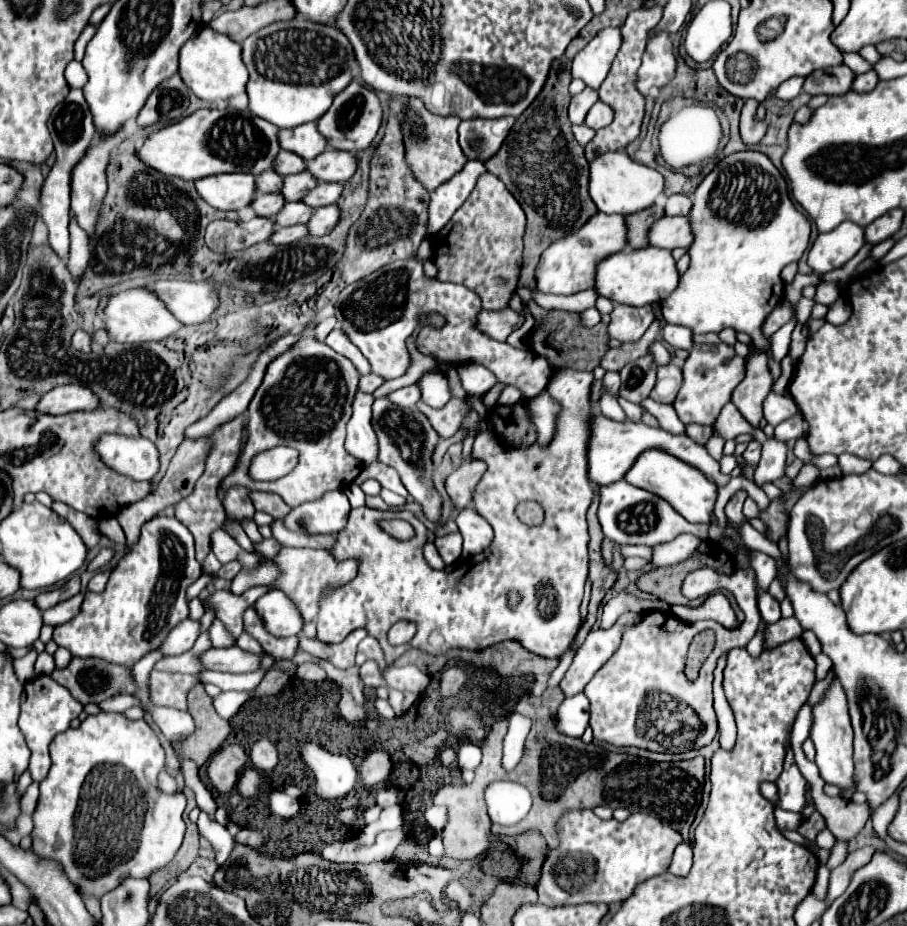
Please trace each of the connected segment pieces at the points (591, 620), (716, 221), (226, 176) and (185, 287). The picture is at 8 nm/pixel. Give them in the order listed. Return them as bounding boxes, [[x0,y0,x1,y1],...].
[[572,483,618,651],[660,151,810,347],[196,173,256,209],[152,281,220,325]]

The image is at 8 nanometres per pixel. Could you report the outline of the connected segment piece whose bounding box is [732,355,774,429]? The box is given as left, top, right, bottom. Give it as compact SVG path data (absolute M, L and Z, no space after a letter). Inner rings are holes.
M754 355L746 365L746 377L732 393L732 403L738 407L742 417L758 429L762 419L762 403L770 393L774 377L768 367L768 355Z

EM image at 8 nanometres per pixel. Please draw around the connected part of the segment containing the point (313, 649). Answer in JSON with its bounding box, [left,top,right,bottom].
[300,629,368,669]

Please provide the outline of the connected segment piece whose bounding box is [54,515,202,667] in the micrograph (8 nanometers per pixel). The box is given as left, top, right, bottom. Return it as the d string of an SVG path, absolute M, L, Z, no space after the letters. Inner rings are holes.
M154 517L144 523L140 539L130 547L130 551L118 561L116 569L110 573L106 589L102 593L86 593L80 613L64 625L54 627L54 643L68 649L74 657L82 659L104 659L108 663L132 667L146 653L156 651L166 641L170 629L190 615L186 589L202 575L202 563L194 557L194 537L192 533L174 517ZM162 547L168 547L168 565L164 565Z

